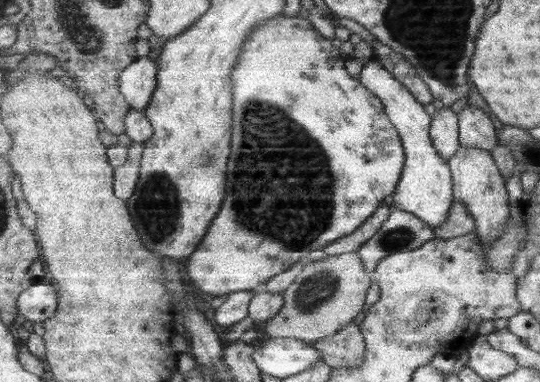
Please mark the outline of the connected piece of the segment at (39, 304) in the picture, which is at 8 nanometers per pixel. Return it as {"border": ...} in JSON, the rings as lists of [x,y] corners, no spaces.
{"border":[[[36,282],[20,296],[19,308],[27,320],[44,323],[58,312],[59,292],[53,284]]]}

